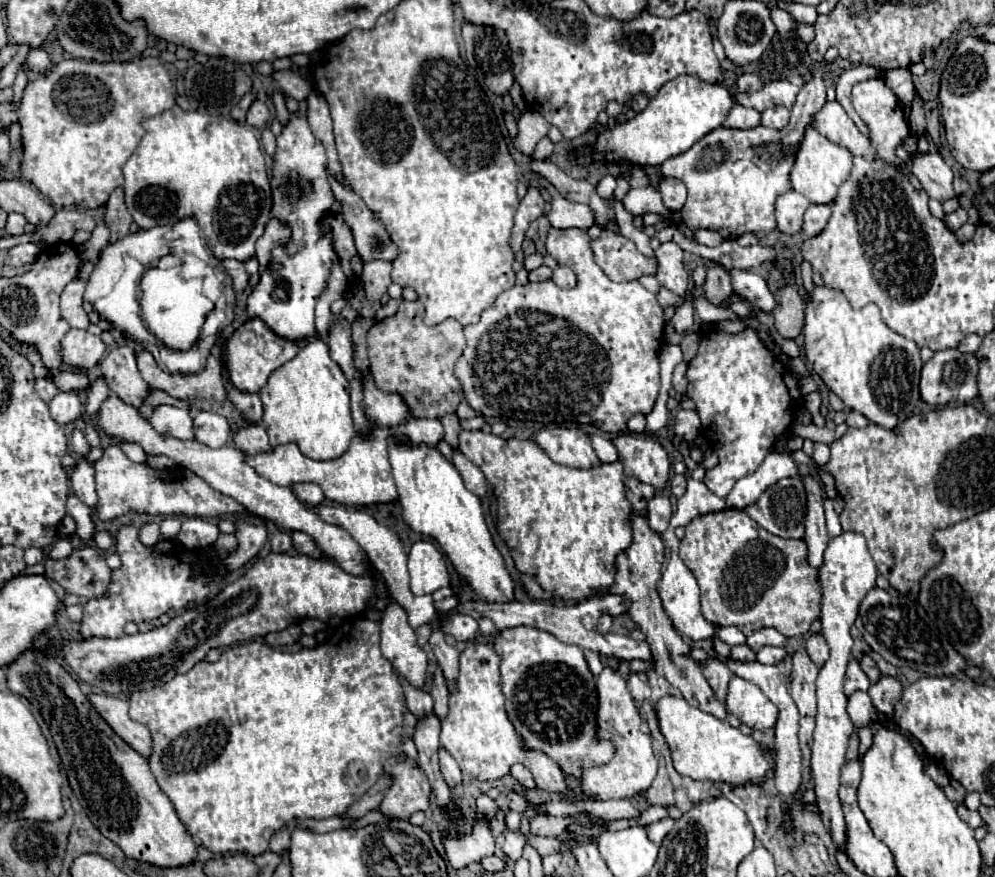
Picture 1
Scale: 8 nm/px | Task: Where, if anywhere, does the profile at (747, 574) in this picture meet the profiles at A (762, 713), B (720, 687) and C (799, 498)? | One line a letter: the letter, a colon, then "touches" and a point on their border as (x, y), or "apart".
A: apart
B: apart
C: touches (768, 530)

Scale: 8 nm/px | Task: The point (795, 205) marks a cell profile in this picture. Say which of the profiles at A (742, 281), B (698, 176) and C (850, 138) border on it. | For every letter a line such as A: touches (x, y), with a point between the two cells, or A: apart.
A: apart
B: touches (774, 208)
C: apart

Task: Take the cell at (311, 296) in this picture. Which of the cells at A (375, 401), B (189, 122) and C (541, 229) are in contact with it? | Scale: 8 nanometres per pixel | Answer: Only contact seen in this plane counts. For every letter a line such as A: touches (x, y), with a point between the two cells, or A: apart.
A: apart
B: touches (270, 189)
C: apart

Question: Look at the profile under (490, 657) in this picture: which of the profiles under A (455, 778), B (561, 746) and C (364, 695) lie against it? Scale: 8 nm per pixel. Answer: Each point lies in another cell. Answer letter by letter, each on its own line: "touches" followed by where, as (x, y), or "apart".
A: touches (453, 758)
B: touches (512, 722)
C: apart

